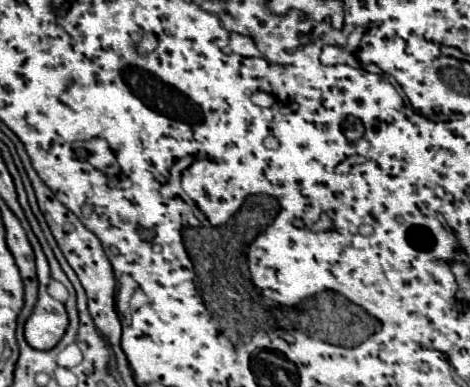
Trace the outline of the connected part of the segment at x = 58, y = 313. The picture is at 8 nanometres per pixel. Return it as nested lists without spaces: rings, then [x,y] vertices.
[[[33,248],[35,264],[37,264],[37,278],[39,278],[39,296],[33,308],[33,314],[25,322],[25,340],[35,350],[51,350],[61,340],[67,330],[67,312],[65,306],[47,294],[49,264],[41,248]]]

